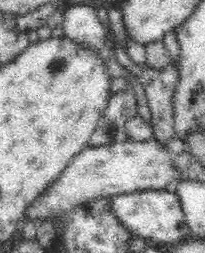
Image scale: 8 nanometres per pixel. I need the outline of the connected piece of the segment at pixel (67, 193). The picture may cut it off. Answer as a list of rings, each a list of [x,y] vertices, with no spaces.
[[[155,137],[145,141],[125,140],[99,147],[88,146],[73,157],[55,183],[37,196],[30,205],[25,218],[35,222],[46,222],[55,215],[75,209],[75,205],[95,197],[116,196],[122,193],[145,190],[169,190],[179,187],[187,175],[179,173],[173,165],[173,154],[167,144],[159,143]]]

